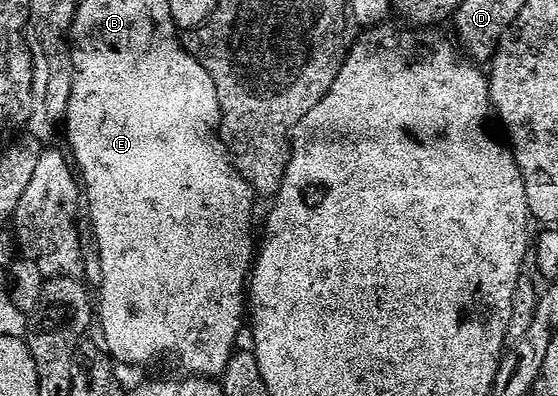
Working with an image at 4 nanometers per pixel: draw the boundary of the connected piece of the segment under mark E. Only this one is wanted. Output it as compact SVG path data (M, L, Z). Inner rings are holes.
M183 45L181 46L70 46L72 60L71 104L68 106L68 146L71 161L77 171L84 170L82 186L86 191L86 214L92 217L92 234L96 237L95 253L100 259L100 306L98 302L98 322L104 333L103 345L113 359L121 358L132 366L144 366L156 362L167 354L173 354L180 361L184 372L197 375L223 375L228 361L237 345L236 337L246 326L246 287L252 273L254 261L254 238L252 242L252 198L254 191L250 184L230 165L227 157L221 156L222 146L208 129L214 122L207 118L192 103L192 94L199 90L214 91L214 80L198 64ZM219 186L224 186L224 206L204 206L211 198L220 194Z

